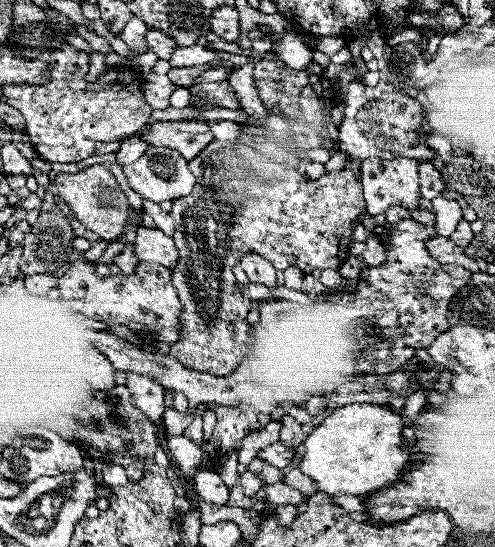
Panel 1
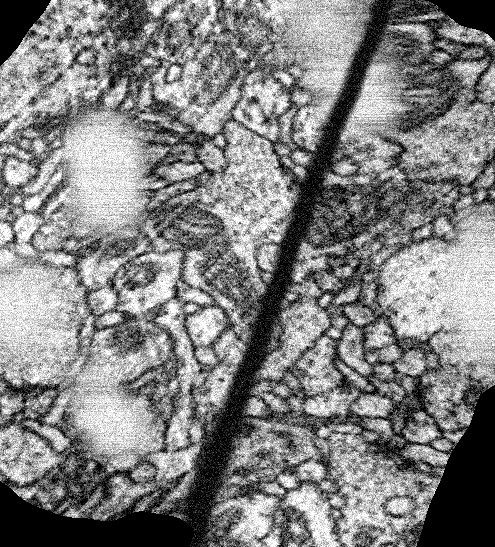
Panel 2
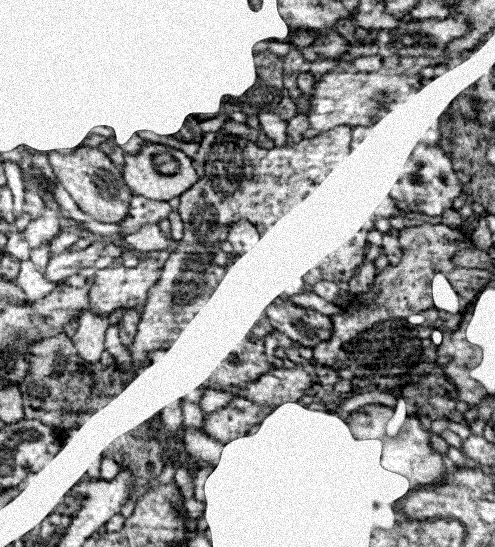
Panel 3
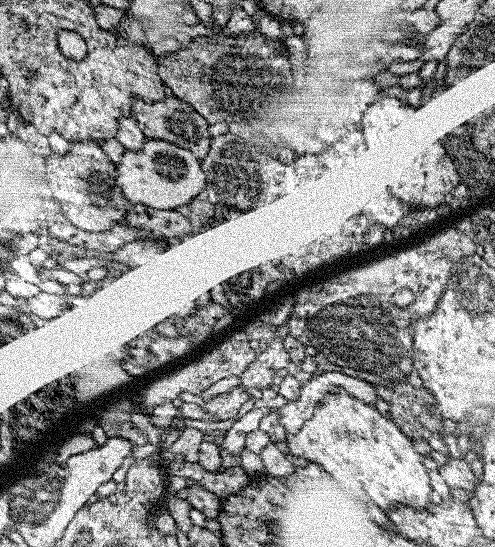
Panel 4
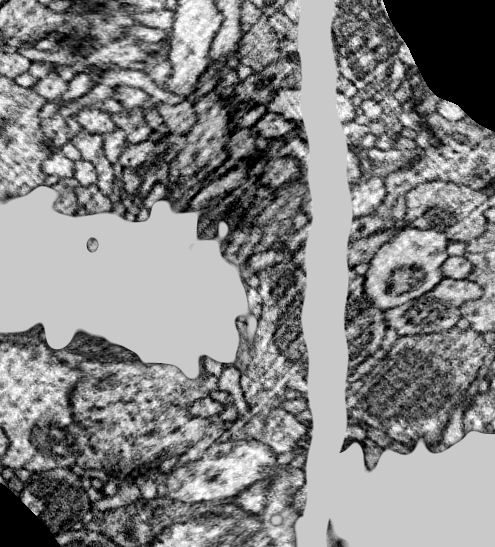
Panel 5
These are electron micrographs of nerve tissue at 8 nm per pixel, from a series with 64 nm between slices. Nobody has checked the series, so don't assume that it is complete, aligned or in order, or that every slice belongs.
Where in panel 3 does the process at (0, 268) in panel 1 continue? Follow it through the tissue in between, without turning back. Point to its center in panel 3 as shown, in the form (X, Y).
(10, 266)

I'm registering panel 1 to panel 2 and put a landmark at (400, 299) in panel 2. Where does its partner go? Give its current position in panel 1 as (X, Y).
(327, 440)

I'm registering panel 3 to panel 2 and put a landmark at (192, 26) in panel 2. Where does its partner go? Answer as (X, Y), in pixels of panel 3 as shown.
(434, 48)

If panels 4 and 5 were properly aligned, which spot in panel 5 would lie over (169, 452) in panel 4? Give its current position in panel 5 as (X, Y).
(133, 98)

